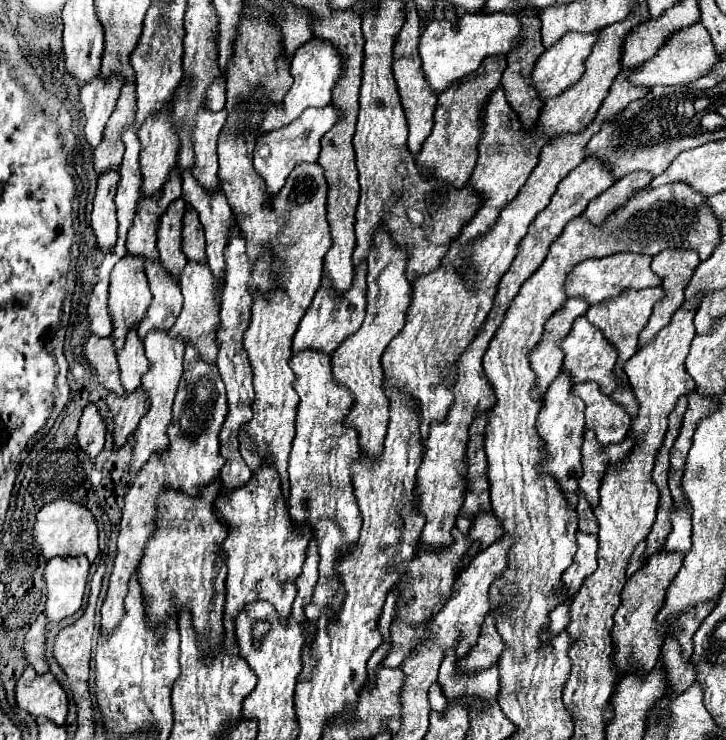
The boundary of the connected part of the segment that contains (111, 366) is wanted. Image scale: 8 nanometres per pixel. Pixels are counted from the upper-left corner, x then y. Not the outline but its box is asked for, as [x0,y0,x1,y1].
[85,336,123,396]

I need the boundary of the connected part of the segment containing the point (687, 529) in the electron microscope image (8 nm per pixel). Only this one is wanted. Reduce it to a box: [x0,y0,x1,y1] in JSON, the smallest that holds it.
[662,508,691,556]

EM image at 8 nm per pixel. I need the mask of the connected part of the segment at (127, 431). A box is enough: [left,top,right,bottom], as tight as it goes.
[107,390,145,450]

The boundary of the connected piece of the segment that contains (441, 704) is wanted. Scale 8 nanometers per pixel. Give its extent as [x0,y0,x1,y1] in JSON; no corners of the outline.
[429,684,447,712]

